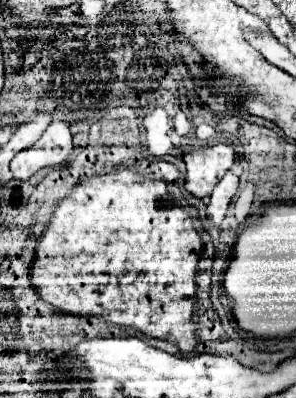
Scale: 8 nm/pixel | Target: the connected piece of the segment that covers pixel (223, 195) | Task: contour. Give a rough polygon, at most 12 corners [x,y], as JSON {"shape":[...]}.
{"shape":[[232,172],[214,188],[206,216],[220,226],[228,204],[238,190],[238,176]]}

